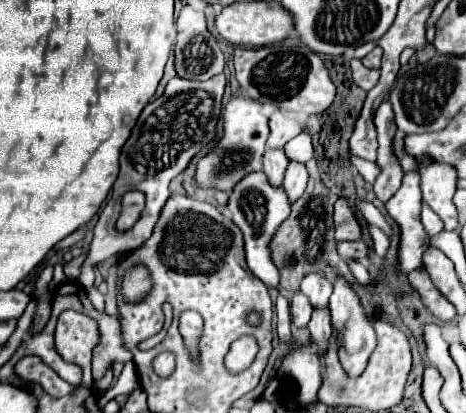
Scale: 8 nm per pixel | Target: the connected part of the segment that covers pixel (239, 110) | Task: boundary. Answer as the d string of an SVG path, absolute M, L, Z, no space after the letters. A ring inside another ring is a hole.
M233 97L221 115L223 135L211 145L211 151L197 161L195 183L199 189L213 189L231 193L233 185L241 181L241 177L261 171L261 157L265 153L265 141L269 135L269 121L261 115L261 105L249 99Z

